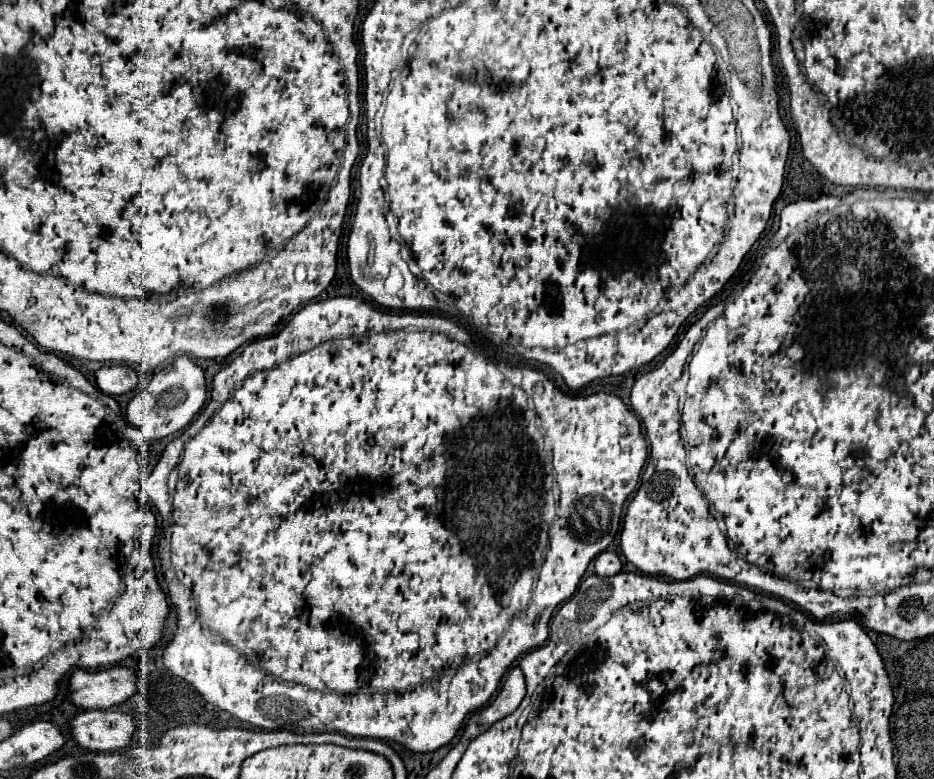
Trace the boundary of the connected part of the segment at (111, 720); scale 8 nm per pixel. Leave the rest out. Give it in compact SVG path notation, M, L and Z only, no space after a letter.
M84 710L70 718L72 740L94 752L114 752L132 744L134 718L118 710Z

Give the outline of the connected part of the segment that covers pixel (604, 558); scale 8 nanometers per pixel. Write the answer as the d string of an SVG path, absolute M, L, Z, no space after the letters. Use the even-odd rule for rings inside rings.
M602 552L596 558L596 574L598 576L614 576L622 570L622 562L616 552Z

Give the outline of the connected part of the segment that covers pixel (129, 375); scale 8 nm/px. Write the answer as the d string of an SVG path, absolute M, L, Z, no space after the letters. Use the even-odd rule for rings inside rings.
M104 366L96 372L96 384L108 396L126 394L134 390L134 386L138 384L138 376L132 368L126 366Z

